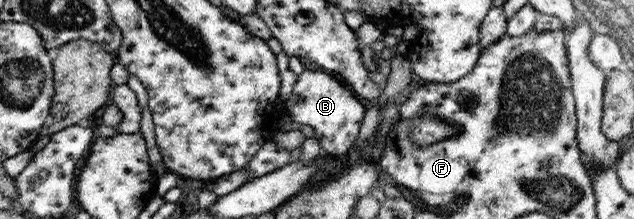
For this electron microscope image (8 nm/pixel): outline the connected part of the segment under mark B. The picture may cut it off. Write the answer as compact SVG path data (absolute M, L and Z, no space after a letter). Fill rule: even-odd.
M305 69L298 74L292 94L283 107L292 121L314 128L320 141L321 153L328 157L345 158L348 150L359 137L360 124L364 118L362 102L350 88L344 88L338 80L328 76L328 72L310 72Z

